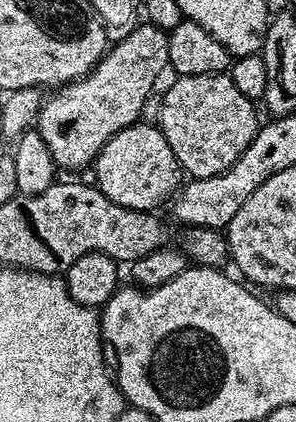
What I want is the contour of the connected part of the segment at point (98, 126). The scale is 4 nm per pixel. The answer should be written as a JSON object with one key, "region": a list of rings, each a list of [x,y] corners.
{"region":[[[138,23],[133,26],[130,34],[107,48],[90,73],[78,81],[70,81],[67,85],[55,88],[54,97],[47,96],[36,114],[36,131],[48,145],[55,166],[59,170],[82,169],[85,165],[87,168],[117,132],[141,118],[142,109],[151,100],[150,92],[153,91],[158,76],[167,72],[169,64],[167,30],[157,29],[149,23]]]}

